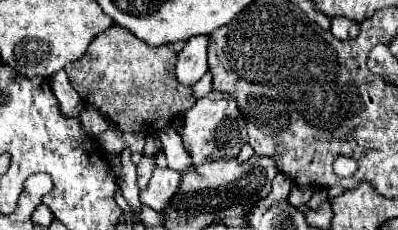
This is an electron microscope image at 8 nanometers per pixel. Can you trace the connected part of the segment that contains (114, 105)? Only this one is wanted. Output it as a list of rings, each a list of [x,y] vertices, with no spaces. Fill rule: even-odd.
[[[113,25],[93,39],[85,57],[73,65],[67,65],[65,73],[81,99],[97,107],[121,131],[151,137],[169,125],[175,115],[181,111],[187,113],[197,101],[191,87],[177,81],[175,65],[177,53],[171,45],[145,45],[145,41],[133,37],[129,29]]]

